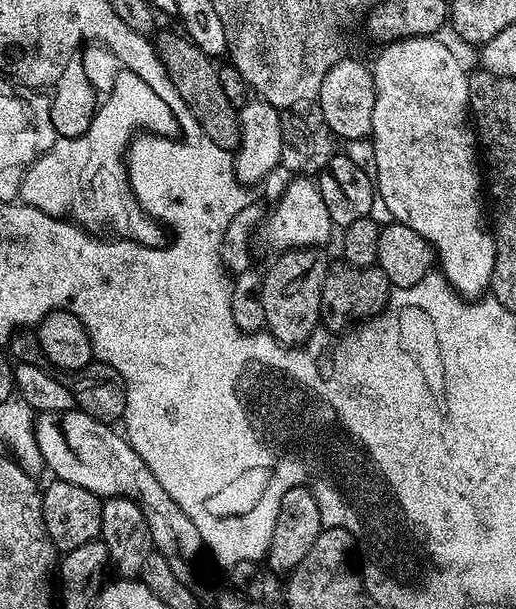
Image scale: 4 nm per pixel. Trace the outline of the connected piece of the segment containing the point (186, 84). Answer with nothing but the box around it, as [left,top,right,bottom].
[154,32,242,152]

